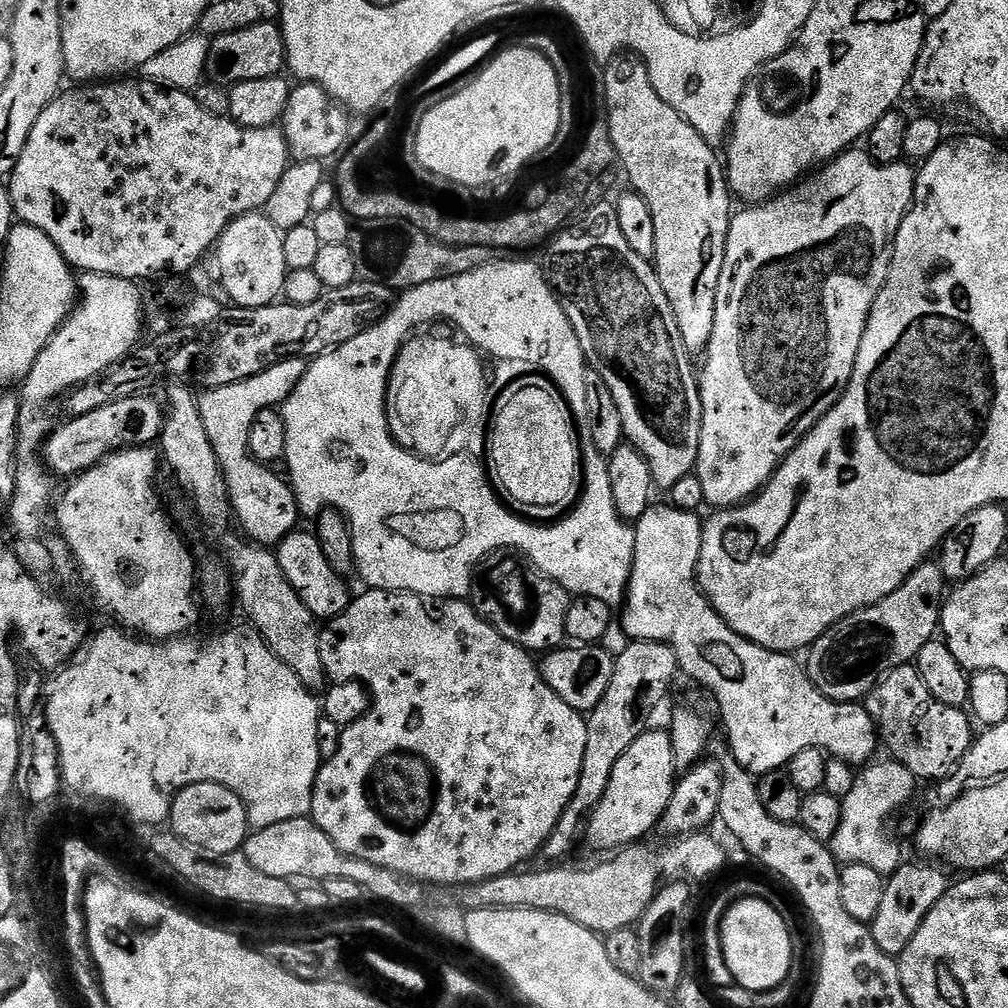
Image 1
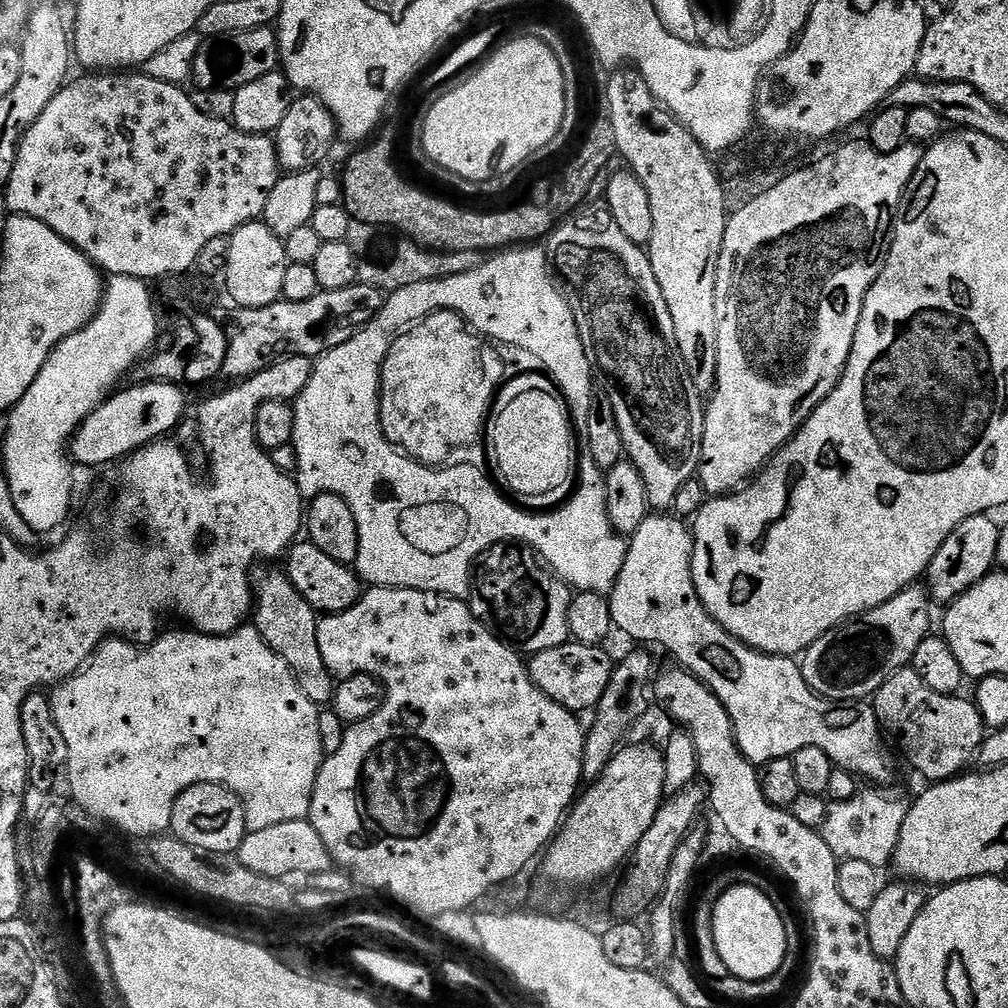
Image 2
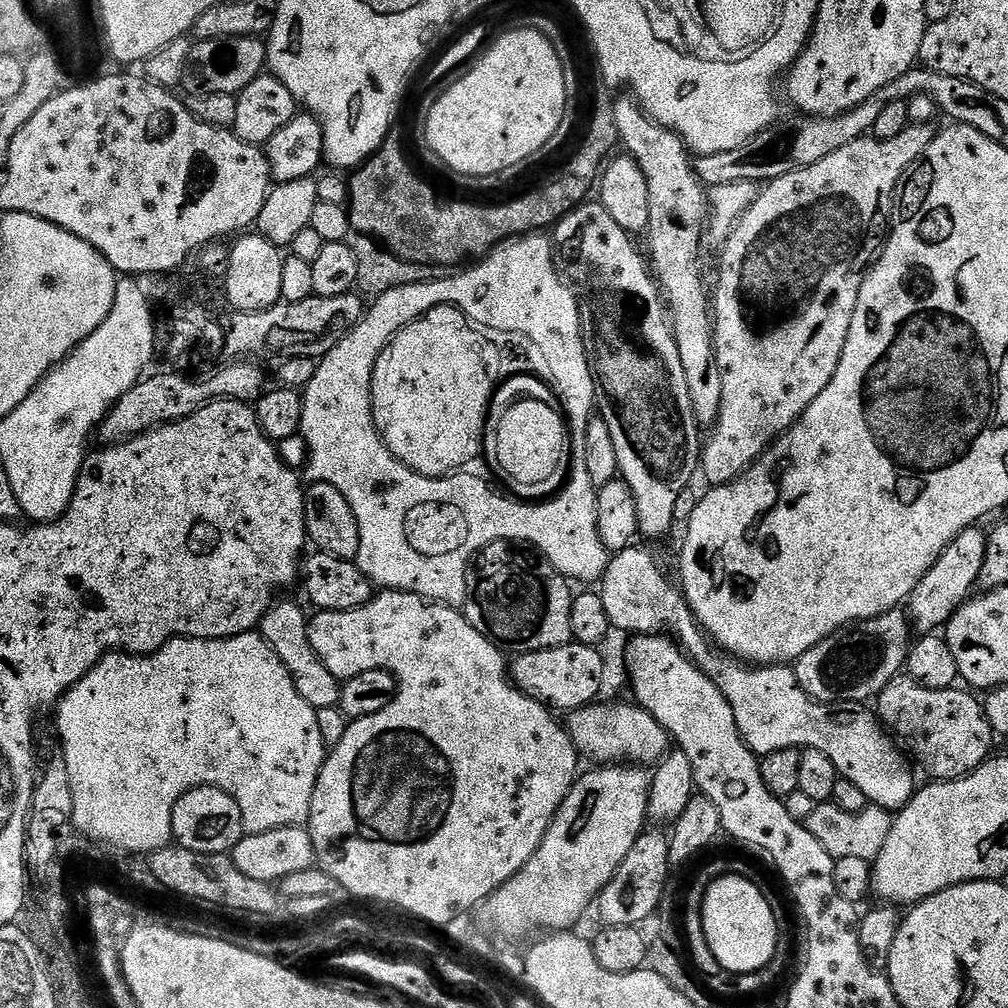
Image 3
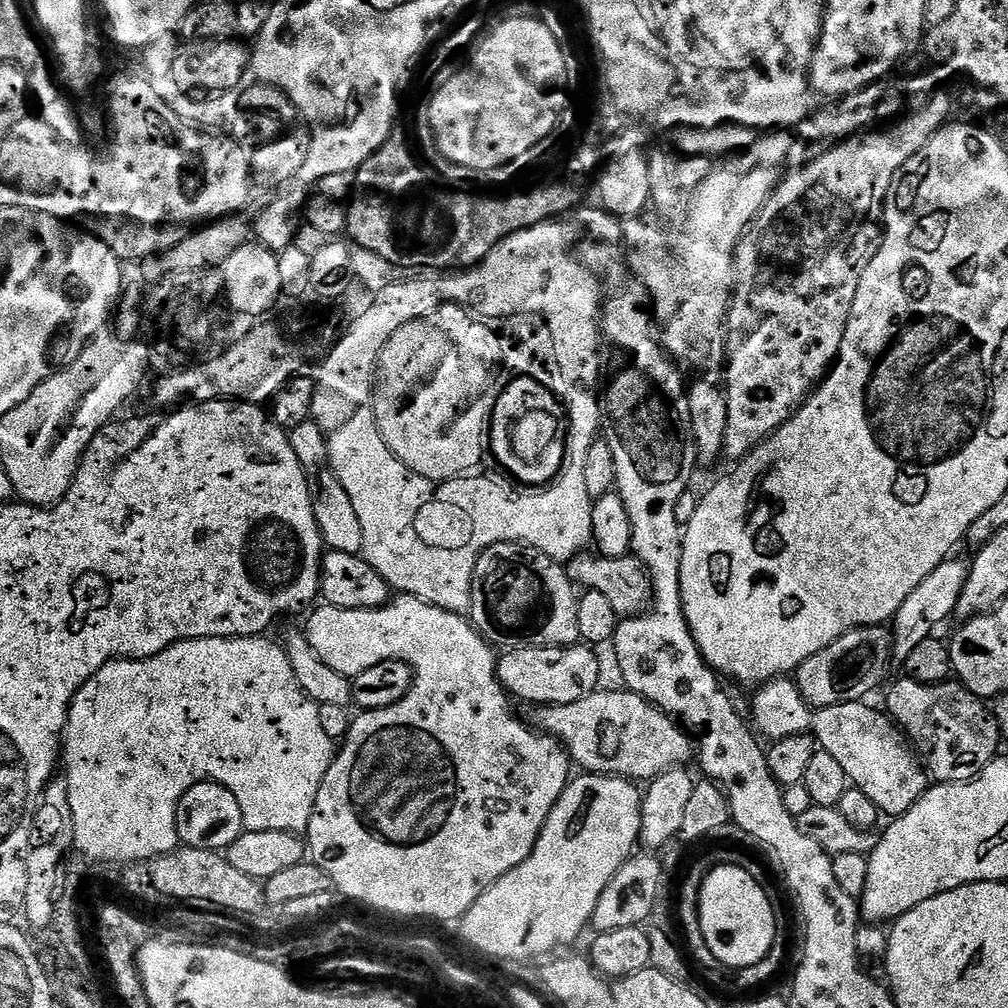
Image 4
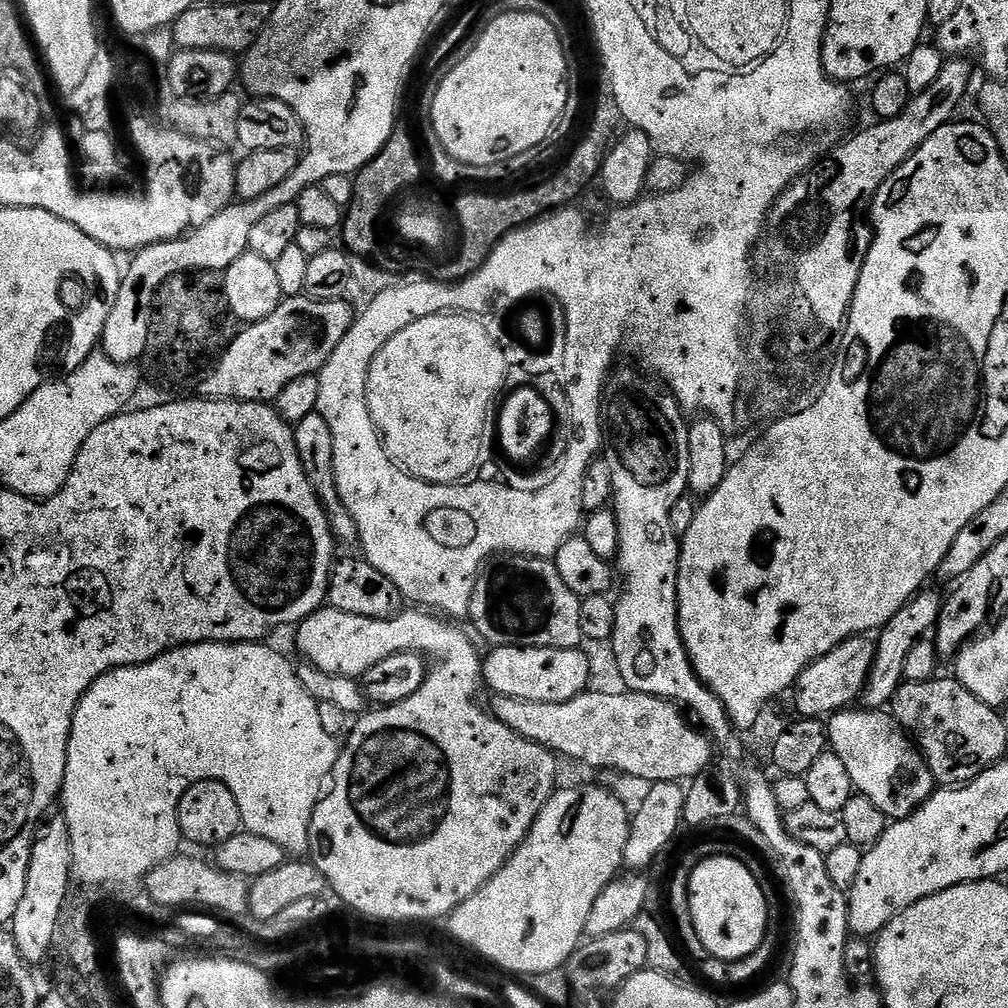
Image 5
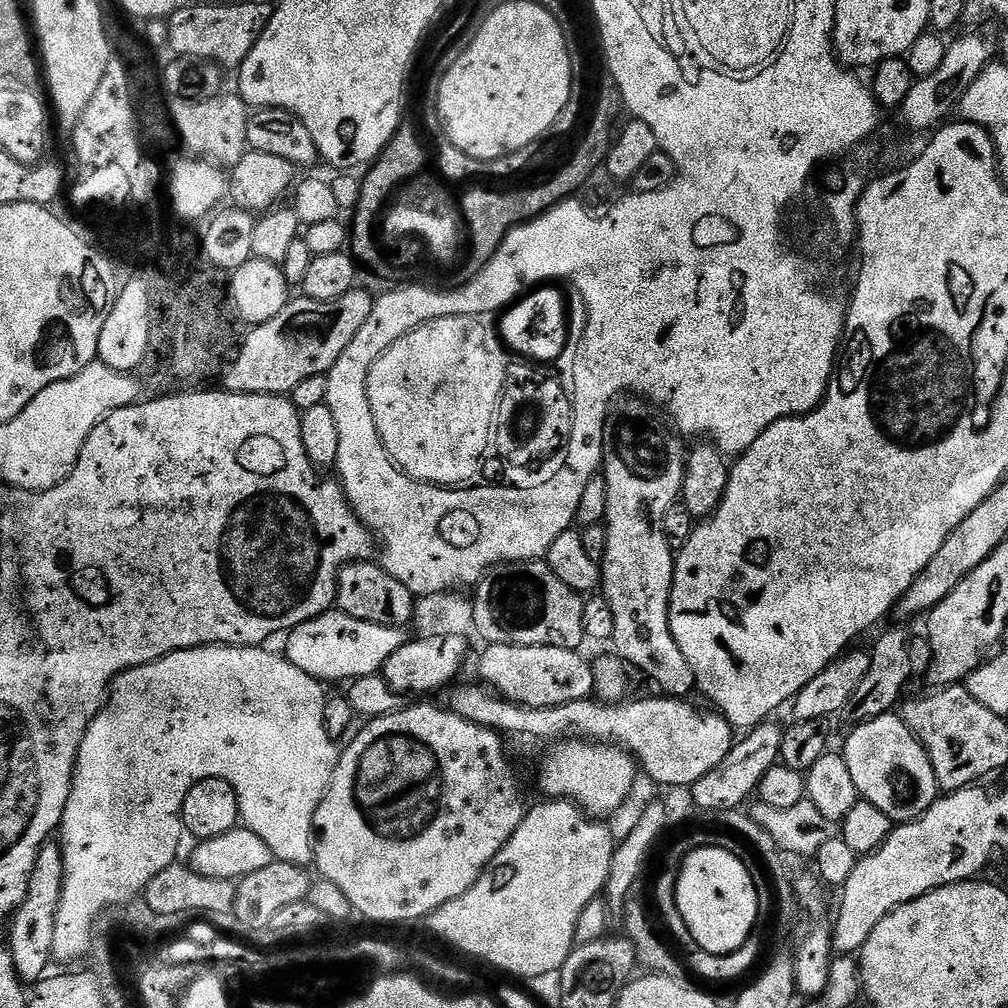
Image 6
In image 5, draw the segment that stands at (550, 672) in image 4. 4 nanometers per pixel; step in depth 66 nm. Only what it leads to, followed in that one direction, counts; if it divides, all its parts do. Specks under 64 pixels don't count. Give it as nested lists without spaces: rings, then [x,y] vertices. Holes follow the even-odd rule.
[[[496,646],[491,649],[489,656],[483,657],[484,684],[492,687],[491,690],[497,696],[509,696],[526,702],[542,702],[553,704],[554,702],[570,702],[570,698],[578,698],[584,692],[589,691],[588,679],[592,676],[592,664],[588,656],[580,648],[510,648]]]

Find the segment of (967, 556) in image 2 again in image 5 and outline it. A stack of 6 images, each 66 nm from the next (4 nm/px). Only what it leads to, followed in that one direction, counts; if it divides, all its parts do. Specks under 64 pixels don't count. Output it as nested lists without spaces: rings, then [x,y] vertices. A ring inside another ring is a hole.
[[[928,591],[917,592],[910,602],[906,602],[906,606],[902,606],[902,610],[898,610],[898,614],[894,614],[894,618],[890,618],[890,622],[886,622],[884,628],[879,629],[878,635],[875,637],[876,657],[874,658],[874,666],[870,670],[864,688],[858,697],[858,704],[861,709],[887,709],[895,698],[896,691],[900,689],[900,685],[905,683],[906,654],[910,654],[912,647],[919,640],[925,639],[935,629],[940,618],[942,596],[936,592]]]

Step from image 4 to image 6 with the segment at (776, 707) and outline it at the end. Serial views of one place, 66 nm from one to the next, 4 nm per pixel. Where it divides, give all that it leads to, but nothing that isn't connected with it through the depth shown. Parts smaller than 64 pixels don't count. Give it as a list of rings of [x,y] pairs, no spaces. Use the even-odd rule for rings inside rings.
[[[896,714],[879,716],[855,725],[851,731],[844,740],[842,755],[861,797],[900,824],[909,824],[928,812],[938,799],[934,766],[904,719]]]

